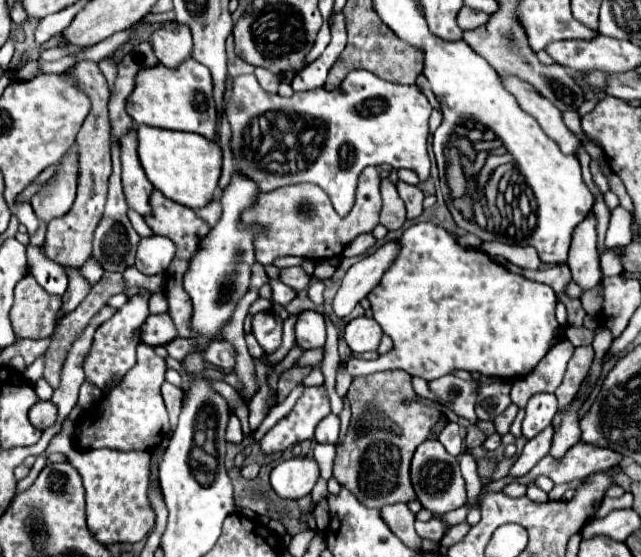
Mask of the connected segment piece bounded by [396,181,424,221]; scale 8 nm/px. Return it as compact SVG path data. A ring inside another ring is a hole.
M398 181L396 189L398 189L398 195L402 197L402 201L404 201L406 209L408 209L408 219L410 219L410 221L416 219L416 217L422 213L424 193L422 193L418 187L414 187L414 185L406 185L406 183L402 183L402 181Z

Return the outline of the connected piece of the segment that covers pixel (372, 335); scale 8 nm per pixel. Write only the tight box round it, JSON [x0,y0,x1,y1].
[344,317,382,353]

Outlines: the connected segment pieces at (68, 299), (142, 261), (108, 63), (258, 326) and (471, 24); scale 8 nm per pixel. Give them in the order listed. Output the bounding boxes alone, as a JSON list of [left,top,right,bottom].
[[62,269,90,317],[136,235,174,275],[98,59,118,89],[252,313,282,353],[458,7,490,29]]

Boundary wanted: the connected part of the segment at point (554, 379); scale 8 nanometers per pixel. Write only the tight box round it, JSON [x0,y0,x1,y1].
[512,339,574,407]

